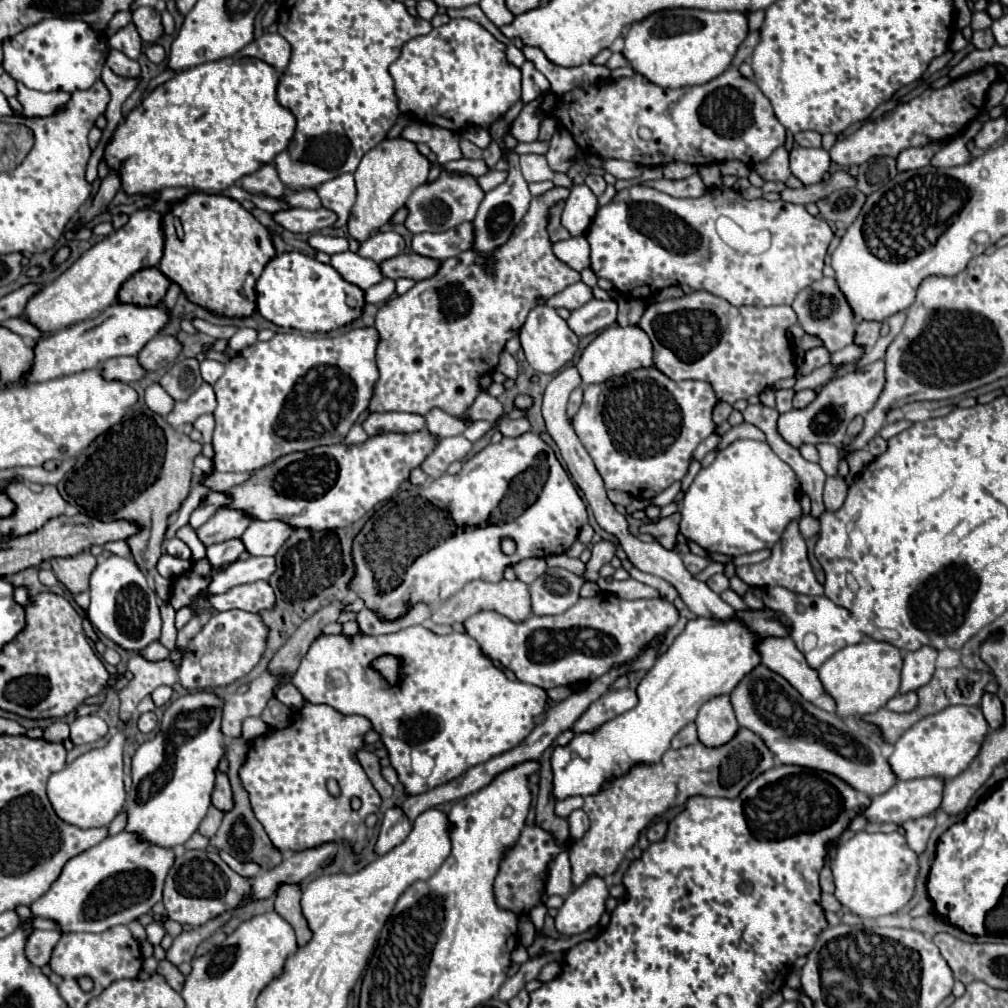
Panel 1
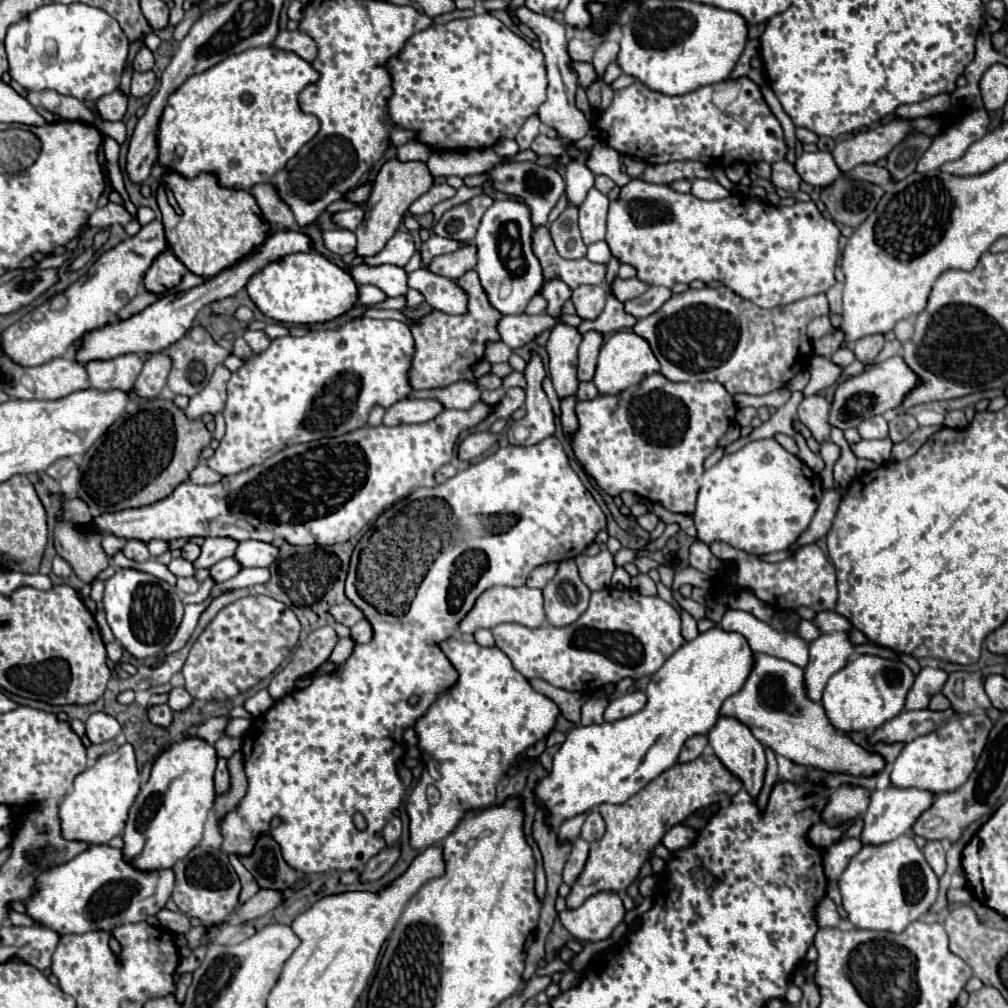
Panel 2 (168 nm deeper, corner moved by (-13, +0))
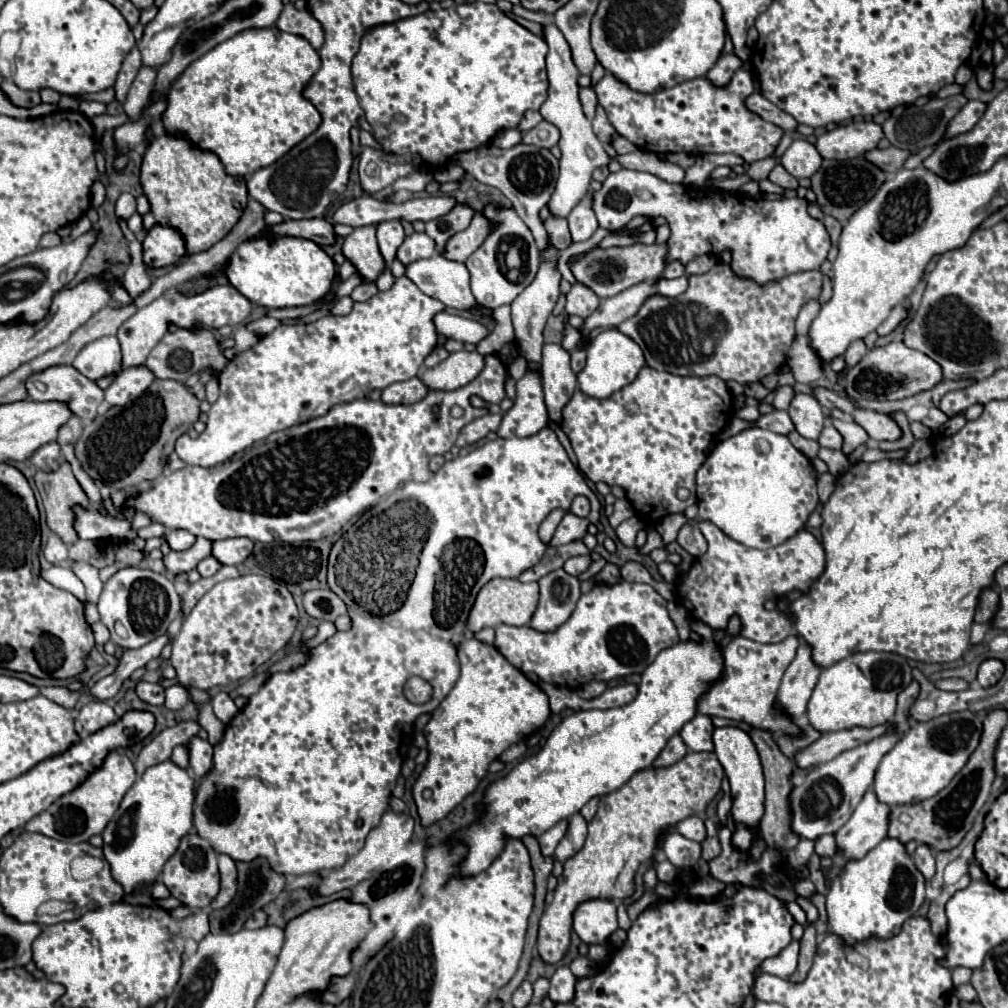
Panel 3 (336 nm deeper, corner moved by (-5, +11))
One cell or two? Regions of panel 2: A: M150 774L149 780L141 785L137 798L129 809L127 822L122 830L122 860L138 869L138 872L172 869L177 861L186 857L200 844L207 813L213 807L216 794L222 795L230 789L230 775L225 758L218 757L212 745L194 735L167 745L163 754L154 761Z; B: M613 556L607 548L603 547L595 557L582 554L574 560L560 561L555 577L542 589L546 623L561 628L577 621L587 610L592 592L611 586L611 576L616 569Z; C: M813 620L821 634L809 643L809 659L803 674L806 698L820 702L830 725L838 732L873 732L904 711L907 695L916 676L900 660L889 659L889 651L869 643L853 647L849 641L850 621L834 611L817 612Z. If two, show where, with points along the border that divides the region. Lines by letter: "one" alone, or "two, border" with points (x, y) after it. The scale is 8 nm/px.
A: two, border (217, 756), (213, 774), (215, 794)
B: two, border (574, 560), (578, 576), (592, 591)
C: two, border (887, 656), (873, 653), (854, 655), (828, 679), (822, 690), (820, 701)

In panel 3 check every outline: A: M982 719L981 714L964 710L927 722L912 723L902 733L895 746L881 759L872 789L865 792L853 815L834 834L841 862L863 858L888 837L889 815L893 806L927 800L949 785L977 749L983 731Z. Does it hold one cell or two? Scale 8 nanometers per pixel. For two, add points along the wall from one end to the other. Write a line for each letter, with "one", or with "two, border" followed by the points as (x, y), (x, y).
A: two, border (873, 788), (873, 792), (880, 801), (892, 806)

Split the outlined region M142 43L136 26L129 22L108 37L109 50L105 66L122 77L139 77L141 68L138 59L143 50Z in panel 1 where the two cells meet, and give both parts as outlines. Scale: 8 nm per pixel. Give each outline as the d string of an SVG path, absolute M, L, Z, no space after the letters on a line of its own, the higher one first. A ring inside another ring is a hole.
M129 22L125 27L122 27L120 31L116 31L114 35L108 37L109 48L117 49L130 59L138 60L143 50L142 39L134 26L133 22Z
M109 48L105 66L122 77L139 77L141 75L138 60L130 59L125 53L117 51L117 49Z

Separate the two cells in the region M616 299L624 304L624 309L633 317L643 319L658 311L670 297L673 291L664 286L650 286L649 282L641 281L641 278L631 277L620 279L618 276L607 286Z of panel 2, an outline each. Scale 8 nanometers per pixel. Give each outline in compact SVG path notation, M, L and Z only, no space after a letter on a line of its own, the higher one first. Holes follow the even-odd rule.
M618 276L612 280L612 283L607 286L607 290L611 291L616 299L619 299L622 304L626 301L640 297L642 293L650 289L649 282L641 281L641 278L631 277L630 279L620 279Z
M650 286L650 289L642 293L640 297L626 301L624 309L627 313L637 318L637 320L643 319L643 317L647 317L651 313L658 311L672 295L674 294L671 288Z

